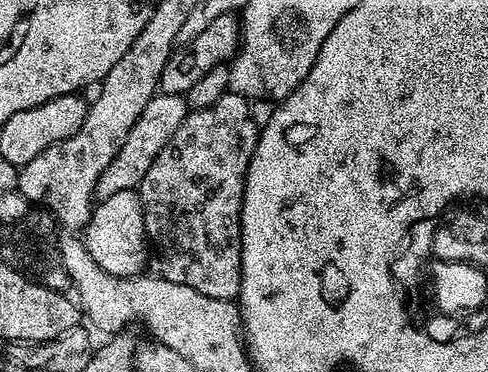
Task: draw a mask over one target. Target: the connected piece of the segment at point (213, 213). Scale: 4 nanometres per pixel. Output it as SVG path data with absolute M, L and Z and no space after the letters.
M226 92L218 103L214 103L205 109L194 109L188 114L188 118L174 131L170 143L158 151L158 159L150 163L150 171L142 179L138 190L142 211L144 212L144 229L148 233L151 248L160 256L159 276L166 278L170 283L182 283L186 287L194 287L194 291L202 291L202 295L210 295L210 299L222 299L223 301L236 301L240 296L240 272L242 271L242 231L240 230L240 216L242 215L242 199L244 198L244 180L248 174L248 164L254 155L254 147L258 136L258 126L251 117L249 98L234 92Z

